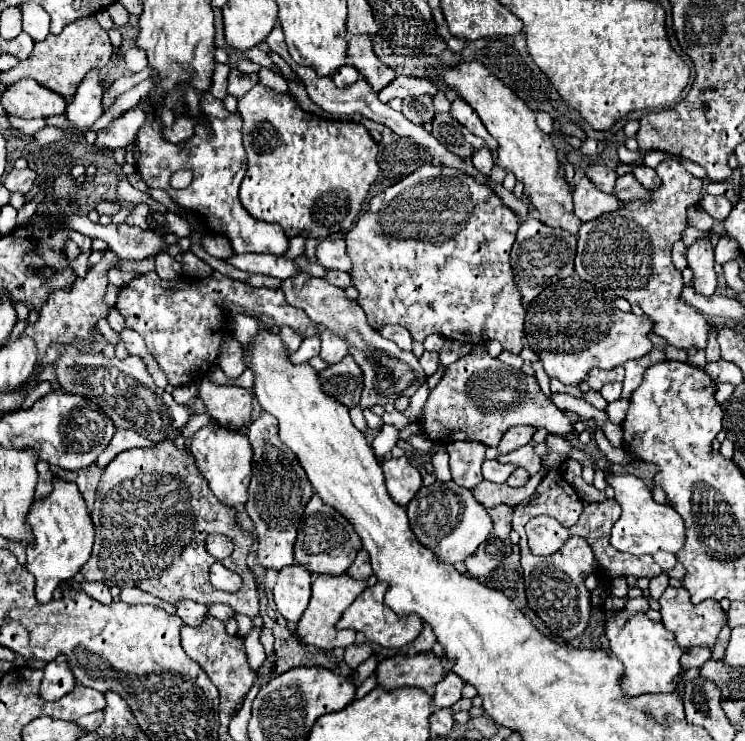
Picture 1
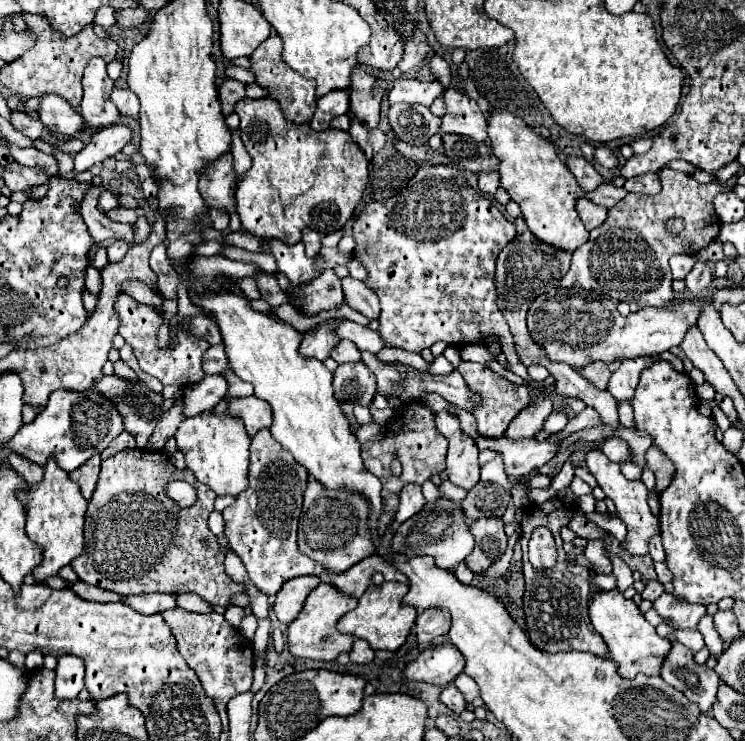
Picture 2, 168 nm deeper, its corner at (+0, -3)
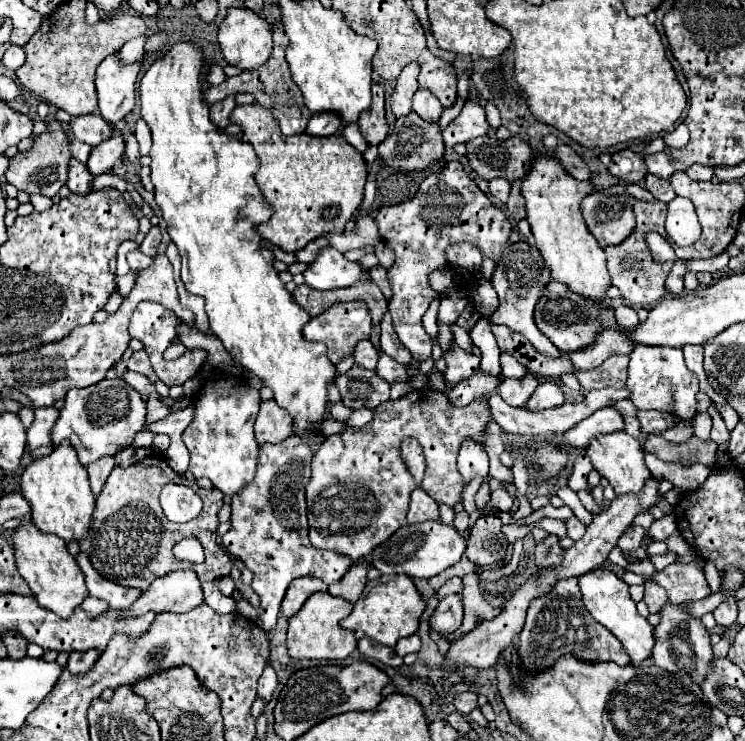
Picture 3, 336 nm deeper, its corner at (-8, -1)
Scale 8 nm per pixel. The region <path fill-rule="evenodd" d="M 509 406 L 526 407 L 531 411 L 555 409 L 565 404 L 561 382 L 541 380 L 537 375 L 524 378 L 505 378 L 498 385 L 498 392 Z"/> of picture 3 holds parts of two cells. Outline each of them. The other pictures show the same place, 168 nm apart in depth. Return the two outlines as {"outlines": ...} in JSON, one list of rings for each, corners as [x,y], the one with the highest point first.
{"outlines":[[[[527,375],[524,378],[513,379],[505,378],[500,385],[498,385],[498,392],[503,398],[504,402],[507,402],[509,406],[514,407],[526,407],[531,395],[535,393],[541,378],[537,375]]],[[[541,380],[535,393],[526,402],[526,408],[531,411],[555,409],[566,403],[563,394],[560,381]]]]}

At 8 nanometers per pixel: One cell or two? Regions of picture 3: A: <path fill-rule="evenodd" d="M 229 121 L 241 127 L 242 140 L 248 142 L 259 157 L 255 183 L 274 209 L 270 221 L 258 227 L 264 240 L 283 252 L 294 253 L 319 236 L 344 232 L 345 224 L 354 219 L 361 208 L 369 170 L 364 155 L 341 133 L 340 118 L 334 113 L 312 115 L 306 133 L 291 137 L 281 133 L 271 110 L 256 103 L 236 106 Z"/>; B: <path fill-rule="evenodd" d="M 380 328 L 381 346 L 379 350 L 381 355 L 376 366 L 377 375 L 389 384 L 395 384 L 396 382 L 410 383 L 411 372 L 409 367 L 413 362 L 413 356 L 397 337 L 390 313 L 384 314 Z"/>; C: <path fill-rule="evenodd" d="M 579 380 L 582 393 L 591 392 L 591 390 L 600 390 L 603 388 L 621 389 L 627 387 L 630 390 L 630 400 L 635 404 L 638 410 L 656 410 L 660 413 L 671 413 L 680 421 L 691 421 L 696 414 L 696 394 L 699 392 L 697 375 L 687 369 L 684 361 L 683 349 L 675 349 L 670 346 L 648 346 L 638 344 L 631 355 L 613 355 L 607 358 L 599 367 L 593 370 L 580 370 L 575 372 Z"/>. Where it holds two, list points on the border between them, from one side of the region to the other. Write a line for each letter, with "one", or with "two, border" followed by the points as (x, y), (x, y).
A: two, border (340, 132), (330, 136), (312, 136), (306, 133)
B: two, border (381, 353), (386, 353), (408, 370)
C: two, border (629, 355), (627, 371), (626, 386)

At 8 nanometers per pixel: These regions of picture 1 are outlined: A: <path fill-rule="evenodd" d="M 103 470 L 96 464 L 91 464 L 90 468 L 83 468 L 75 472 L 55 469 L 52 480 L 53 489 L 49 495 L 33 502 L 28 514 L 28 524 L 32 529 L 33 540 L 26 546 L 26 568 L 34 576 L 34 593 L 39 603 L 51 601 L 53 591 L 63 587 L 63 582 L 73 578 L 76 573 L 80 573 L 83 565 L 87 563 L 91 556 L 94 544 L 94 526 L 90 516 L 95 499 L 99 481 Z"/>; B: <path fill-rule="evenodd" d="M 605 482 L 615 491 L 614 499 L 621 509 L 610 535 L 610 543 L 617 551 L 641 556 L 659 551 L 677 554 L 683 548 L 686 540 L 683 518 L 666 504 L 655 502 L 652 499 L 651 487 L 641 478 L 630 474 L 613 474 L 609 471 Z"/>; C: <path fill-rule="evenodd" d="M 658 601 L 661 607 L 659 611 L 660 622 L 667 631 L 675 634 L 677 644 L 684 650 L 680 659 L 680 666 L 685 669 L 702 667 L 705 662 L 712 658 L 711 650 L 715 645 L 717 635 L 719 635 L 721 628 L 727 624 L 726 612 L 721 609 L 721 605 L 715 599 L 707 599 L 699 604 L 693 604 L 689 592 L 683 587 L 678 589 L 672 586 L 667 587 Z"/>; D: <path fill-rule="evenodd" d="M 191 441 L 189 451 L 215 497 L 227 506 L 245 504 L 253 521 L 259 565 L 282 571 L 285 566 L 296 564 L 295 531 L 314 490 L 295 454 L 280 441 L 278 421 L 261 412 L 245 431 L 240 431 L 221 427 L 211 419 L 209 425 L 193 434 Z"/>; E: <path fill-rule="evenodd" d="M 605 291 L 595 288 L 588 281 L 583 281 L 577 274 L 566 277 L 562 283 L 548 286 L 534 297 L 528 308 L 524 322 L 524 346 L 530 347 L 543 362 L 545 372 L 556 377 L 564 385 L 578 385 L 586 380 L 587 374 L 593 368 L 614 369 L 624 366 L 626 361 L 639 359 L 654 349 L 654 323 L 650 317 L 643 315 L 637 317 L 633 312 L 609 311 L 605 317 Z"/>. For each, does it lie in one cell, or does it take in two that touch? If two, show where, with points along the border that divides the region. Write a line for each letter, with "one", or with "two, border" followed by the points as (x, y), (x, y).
A: two, border (55, 477), (62, 477), (72, 481), (90, 509)
B: one
C: two, border (711, 648), (695, 645), (684, 650)
D: two, border (245, 431), (245, 436), (249, 441), (253, 454), (251, 476), (245, 503)
E: one

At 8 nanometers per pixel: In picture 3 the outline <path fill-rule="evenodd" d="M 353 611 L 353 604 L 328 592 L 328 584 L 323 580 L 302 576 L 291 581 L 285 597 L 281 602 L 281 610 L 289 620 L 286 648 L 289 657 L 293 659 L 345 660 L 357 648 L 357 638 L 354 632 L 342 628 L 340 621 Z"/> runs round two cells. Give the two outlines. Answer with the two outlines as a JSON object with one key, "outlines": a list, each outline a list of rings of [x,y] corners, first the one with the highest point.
{"outlines":[[[[311,576],[294,578],[294,581],[291,581],[290,586],[287,587],[285,597],[281,602],[280,613],[282,613],[285,618],[292,618],[301,610],[301,607],[303,607],[303,604],[305,604],[311,594],[327,591],[328,584],[325,584],[325,582],[319,578]]],[[[327,592],[311,594],[301,610],[289,620],[286,648],[293,659],[345,660],[357,648],[354,632],[342,628],[340,621],[353,611],[353,604]]]]}

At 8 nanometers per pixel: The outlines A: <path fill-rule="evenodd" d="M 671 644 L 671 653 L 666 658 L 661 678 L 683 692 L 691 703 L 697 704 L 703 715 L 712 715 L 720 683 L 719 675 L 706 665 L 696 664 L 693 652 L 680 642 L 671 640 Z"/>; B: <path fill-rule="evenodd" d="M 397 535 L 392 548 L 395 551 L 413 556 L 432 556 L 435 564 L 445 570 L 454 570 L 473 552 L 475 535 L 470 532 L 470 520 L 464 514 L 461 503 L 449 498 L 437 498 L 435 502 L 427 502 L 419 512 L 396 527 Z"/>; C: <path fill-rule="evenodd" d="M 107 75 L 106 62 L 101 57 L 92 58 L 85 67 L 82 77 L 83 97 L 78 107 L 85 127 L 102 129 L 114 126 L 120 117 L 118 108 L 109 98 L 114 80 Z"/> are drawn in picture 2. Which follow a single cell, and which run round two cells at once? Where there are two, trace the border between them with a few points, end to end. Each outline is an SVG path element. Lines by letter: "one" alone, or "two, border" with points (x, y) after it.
A: one
B: one
C: one

